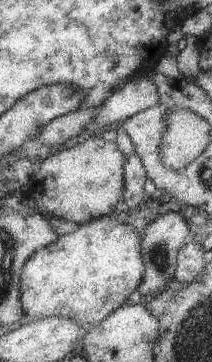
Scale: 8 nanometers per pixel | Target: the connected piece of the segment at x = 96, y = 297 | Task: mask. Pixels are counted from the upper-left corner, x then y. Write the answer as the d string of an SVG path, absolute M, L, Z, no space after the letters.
M109 215L103 218L97 218L93 222L88 222L87 224L80 225L79 229L68 235L63 235L60 237L58 242L47 246L35 253L35 256L29 260L26 264L26 268L22 278L21 284L21 302L23 302L23 310L25 310L26 320L43 320L46 318L69 318L69 320L77 320L81 326L85 328L90 328L95 325L100 325L102 322L105 322L114 312L117 312L119 308L123 308L129 300L129 296L133 292L140 290L140 286L145 280L147 274L148 265L143 256L143 233L139 233L135 226L131 224L131 220L128 222L121 222L119 218L116 218L115 215Z

